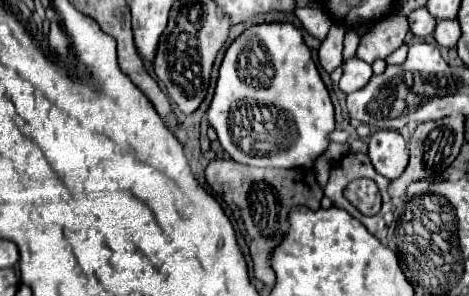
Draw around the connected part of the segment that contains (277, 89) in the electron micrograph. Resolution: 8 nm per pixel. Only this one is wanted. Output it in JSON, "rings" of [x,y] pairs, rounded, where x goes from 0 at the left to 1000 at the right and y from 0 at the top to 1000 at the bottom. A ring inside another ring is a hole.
{"rings":[[[620,78],[544,84],[505,125],[471,213],[441,395],[488,530],[535,564],[667,571],[676,530],[697,510],[701,456],[714,436],[701,307],[642,105]],[[493,382],[501,389],[493,395]]]}

